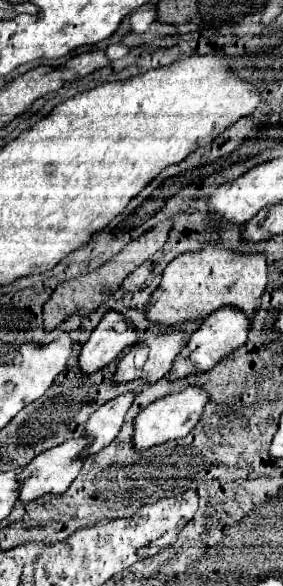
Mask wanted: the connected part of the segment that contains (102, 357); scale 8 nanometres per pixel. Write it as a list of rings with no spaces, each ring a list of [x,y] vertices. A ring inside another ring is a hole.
[[[106,311],[90,339],[82,347],[80,367],[84,373],[92,373],[116,359],[124,349],[138,343],[142,331],[134,329],[120,311]]]

